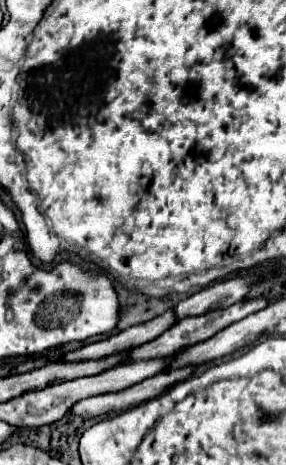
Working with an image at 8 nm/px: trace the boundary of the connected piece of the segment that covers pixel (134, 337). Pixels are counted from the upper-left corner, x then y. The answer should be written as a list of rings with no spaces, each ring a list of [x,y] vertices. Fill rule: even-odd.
[[[168,310],[144,324],[138,324],[138,326],[132,326],[120,334],[114,334],[106,340],[100,340],[100,342],[94,342],[94,344],[88,344],[88,346],[82,346],[80,350],[74,350],[74,352],[68,352],[66,354],[66,360],[88,360],[88,358],[104,358],[104,356],[110,356],[110,354],[116,354],[116,352],[124,352],[124,350],[132,350],[136,346],[142,346],[144,342],[152,342],[156,340],[164,330],[172,328],[174,324],[178,322],[174,310]]]

